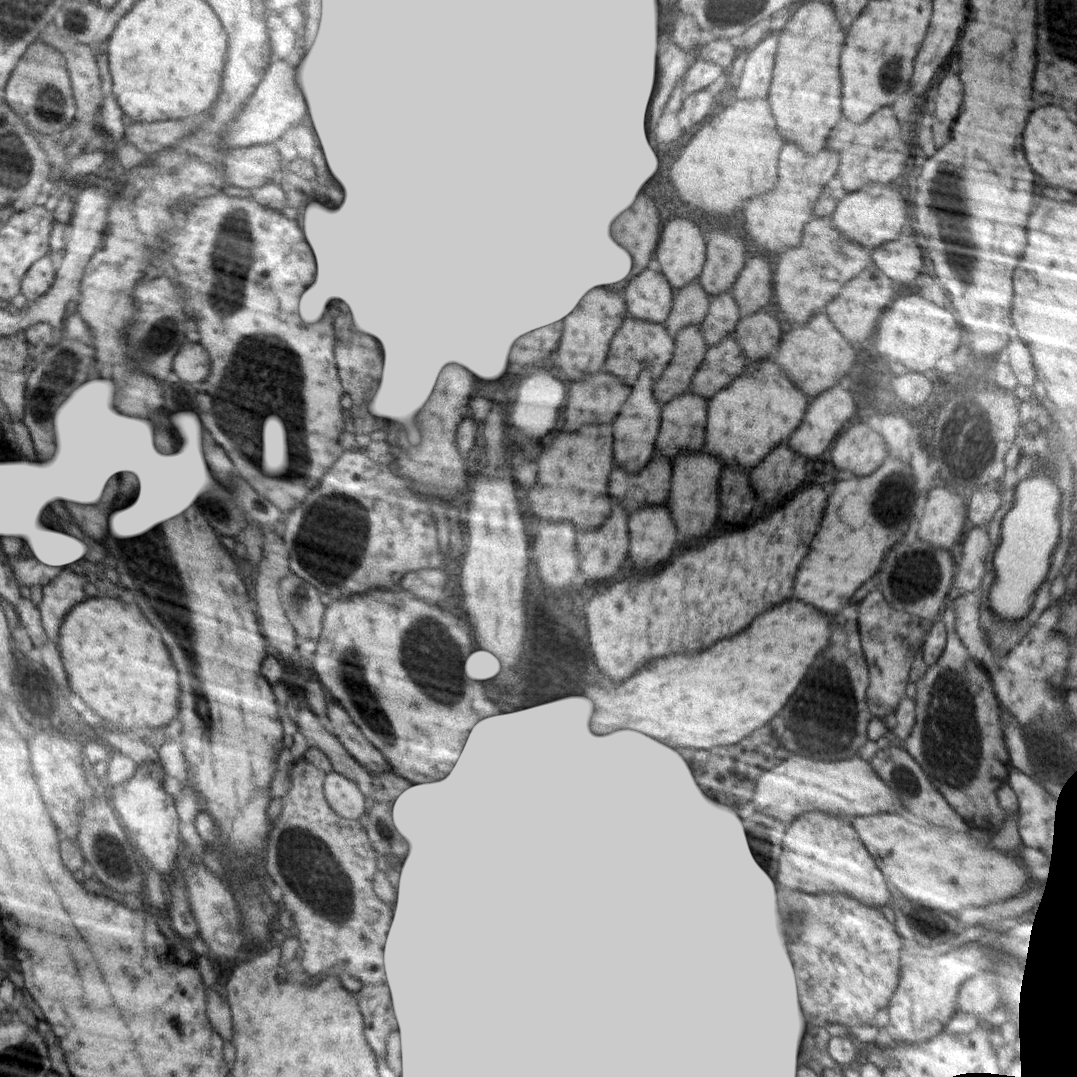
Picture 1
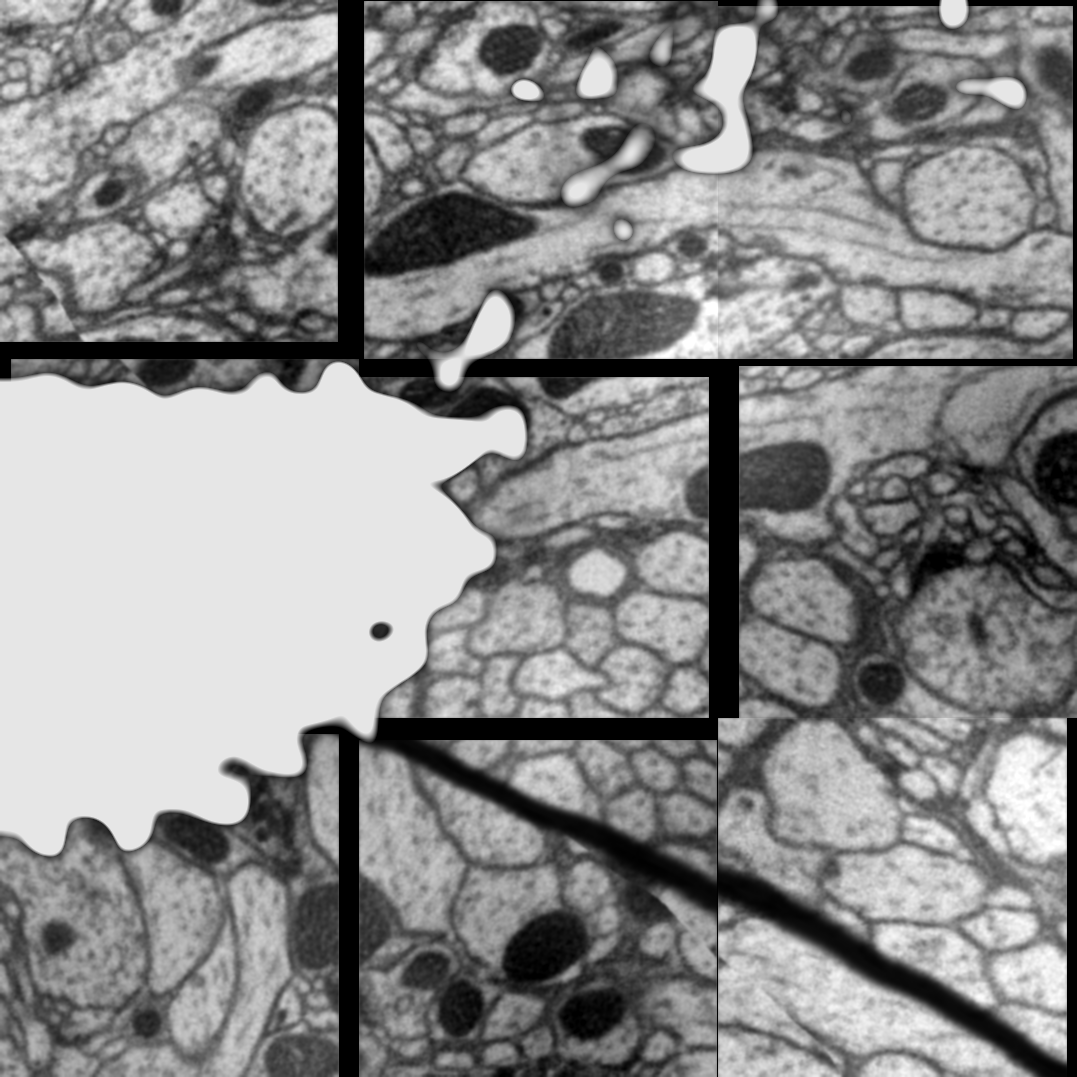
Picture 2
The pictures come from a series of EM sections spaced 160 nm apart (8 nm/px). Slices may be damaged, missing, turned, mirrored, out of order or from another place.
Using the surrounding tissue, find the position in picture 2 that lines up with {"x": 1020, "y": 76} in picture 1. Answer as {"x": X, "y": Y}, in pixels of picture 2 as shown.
{"x": 970, "y": 1050}

